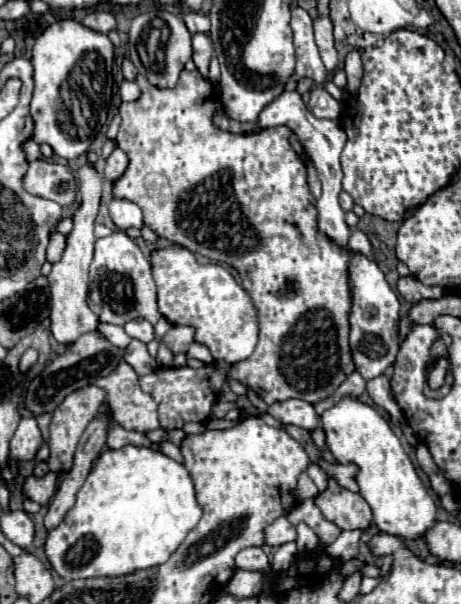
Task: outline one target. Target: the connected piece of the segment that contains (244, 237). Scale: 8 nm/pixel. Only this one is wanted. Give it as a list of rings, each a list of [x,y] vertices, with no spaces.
[[[183,70],[177,82],[177,88],[157,88],[145,80],[145,76],[137,76],[137,84],[141,88],[141,96],[135,102],[123,102],[119,106],[121,114],[121,128],[117,134],[117,146],[129,156],[129,166],[125,174],[113,184],[113,196],[115,198],[125,198],[135,202],[143,210],[143,220],[145,224],[159,236],[165,238],[173,244],[185,246],[195,254],[203,254],[209,260],[231,264],[239,276],[241,276],[241,286],[245,292],[249,292],[255,308],[257,308],[257,320],[259,320],[259,342],[253,350],[253,354],[237,364],[231,366],[231,378],[239,380],[247,388],[253,388],[267,404],[273,404],[277,400],[289,400],[289,398],[299,398],[309,404],[317,404],[319,400],[331,396],[339,384],[355,370],[355,364],[351,360],[349,352],[349,308],[351,308],[351,296],[349,296],[349,280],[347,280],[347,262],[349,256],[333,242],[329,240],[319,228],[317,228],[317,210],[315,210],[315,198],[309,192],[307,186],[307,170],[303,160],[297,156],[293,146],[289,144],[289,134],[291,130],[285,126],[277,128],[265,128],[259,134],[233,134],[227,130],[221,130],[213,122],[213,114],[223,108],[221,104],[221,90],[215,82],[203,78],[199,70]]]

